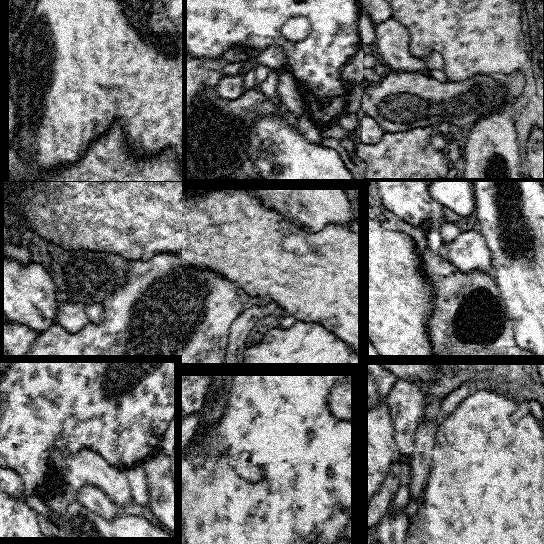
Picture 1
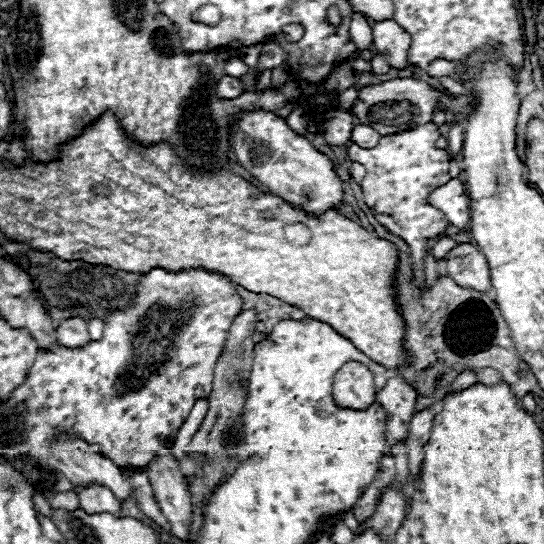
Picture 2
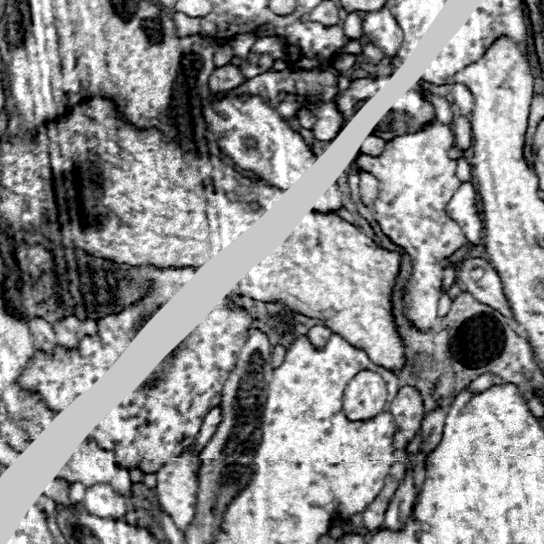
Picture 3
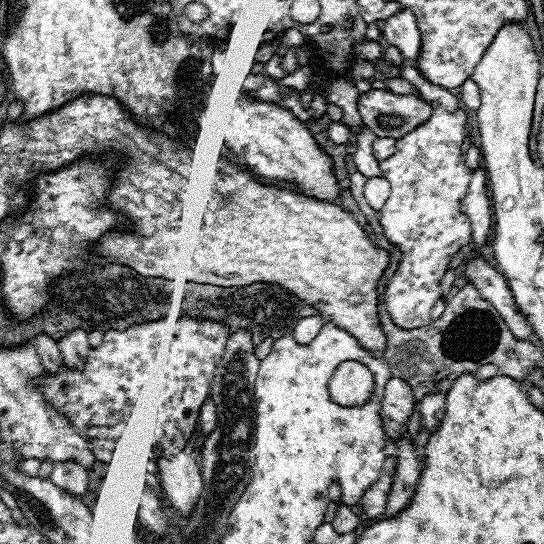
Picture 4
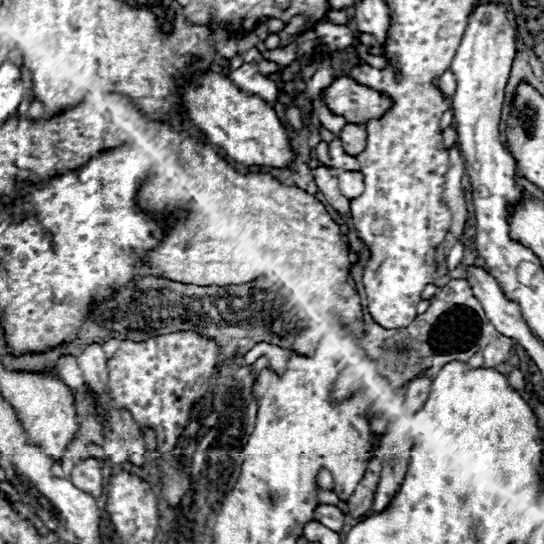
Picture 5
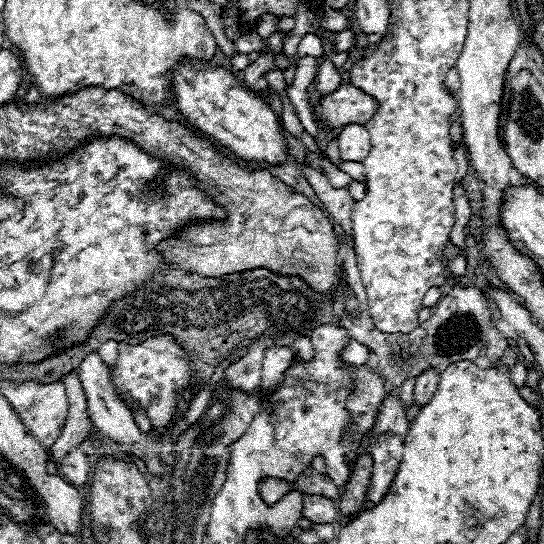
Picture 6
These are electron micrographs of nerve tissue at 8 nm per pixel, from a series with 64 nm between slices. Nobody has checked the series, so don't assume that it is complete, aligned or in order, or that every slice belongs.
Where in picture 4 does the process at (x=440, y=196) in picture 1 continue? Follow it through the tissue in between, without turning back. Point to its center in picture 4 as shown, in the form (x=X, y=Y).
(x=476, y=204)

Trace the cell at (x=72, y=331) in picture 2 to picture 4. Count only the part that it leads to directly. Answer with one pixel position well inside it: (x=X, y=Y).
(x=75, y=349)

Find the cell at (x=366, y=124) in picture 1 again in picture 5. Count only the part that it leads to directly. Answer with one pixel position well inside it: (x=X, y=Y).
(x=354, y=137)

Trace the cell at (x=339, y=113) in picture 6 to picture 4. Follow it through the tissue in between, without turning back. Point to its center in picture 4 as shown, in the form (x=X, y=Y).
(x=401, y=114)

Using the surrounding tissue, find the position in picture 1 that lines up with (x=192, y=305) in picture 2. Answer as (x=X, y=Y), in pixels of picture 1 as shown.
(x=187, y=313)

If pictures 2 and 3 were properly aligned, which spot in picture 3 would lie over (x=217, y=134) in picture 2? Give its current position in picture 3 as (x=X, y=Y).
(x=207, y=126)

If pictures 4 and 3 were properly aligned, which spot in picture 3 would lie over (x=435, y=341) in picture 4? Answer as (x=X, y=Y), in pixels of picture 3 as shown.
(x=441, y=349)

